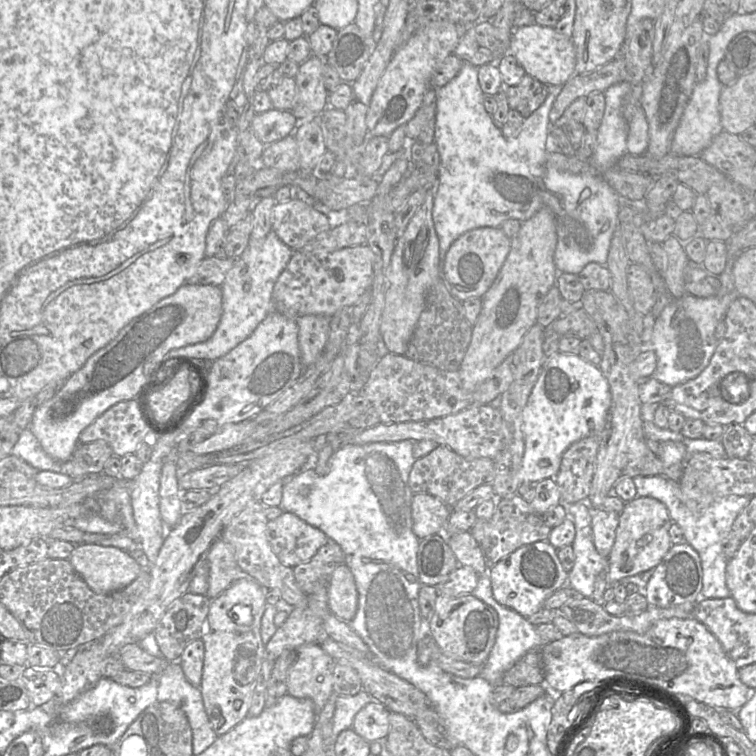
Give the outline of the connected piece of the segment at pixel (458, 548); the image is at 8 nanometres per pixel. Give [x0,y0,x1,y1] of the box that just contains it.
[448,531,488,575]

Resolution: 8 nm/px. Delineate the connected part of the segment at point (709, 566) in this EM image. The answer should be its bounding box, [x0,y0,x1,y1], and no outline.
[633,476,752,599]

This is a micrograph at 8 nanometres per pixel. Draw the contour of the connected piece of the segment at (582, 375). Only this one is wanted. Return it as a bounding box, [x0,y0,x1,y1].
[521,352,611,483]

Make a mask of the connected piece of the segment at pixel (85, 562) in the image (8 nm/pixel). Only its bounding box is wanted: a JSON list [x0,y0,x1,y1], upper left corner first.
[68,544,143,594]

